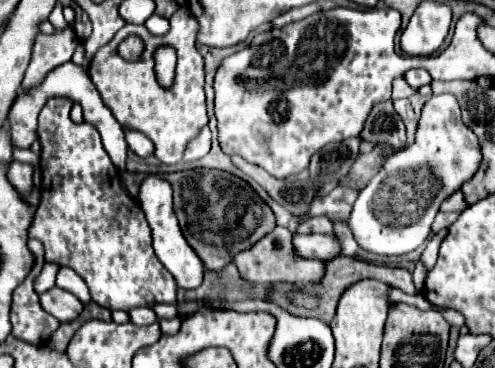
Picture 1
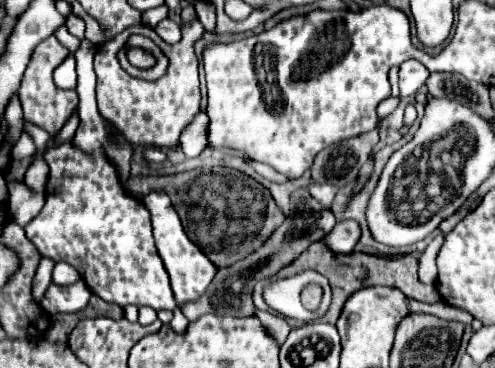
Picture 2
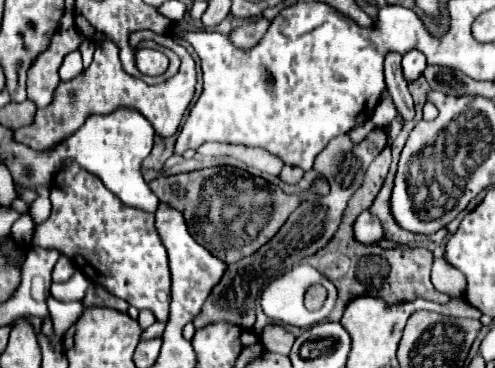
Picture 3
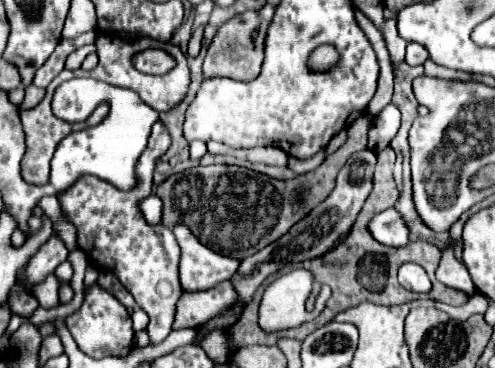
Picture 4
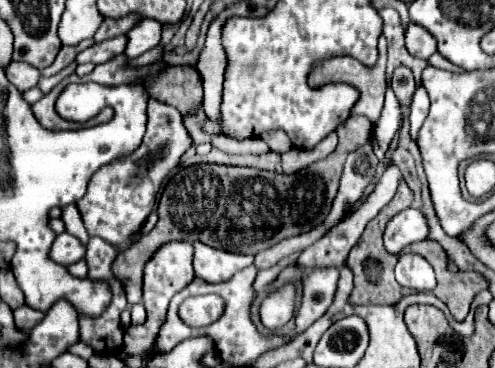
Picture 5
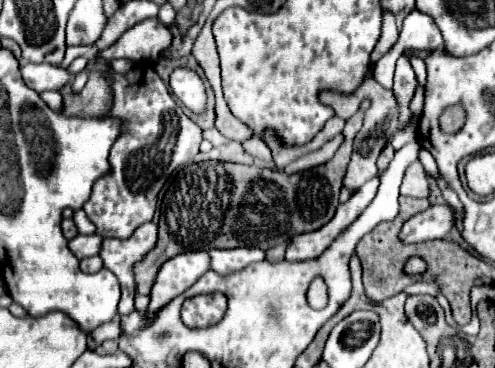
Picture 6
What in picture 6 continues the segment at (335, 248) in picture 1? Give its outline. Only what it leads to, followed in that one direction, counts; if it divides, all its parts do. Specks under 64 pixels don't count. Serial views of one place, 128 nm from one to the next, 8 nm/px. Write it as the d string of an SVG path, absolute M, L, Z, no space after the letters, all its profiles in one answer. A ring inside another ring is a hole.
M440 204L432 206L416 216L412 216L400 232L400 238L404 242L424 242L434 238L448 238L450 230L456 224L456 212L452 206Z

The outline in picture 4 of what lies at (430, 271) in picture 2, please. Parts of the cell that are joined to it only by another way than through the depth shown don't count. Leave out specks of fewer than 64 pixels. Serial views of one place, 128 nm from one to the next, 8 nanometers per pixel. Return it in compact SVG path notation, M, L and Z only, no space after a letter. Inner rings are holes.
M451 248L442 252L442 256L436 270L436 278L452 288L460 288L464 292L474 292L472 278L466 270L466 266L457 260Z

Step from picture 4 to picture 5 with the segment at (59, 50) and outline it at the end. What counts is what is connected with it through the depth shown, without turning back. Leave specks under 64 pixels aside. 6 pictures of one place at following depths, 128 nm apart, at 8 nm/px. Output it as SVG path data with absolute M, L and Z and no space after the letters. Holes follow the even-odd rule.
M84 40L84 42L76 44L76 46L62 46L62 50L58 52L54 64L48 66L48 68L44 68L44 70L42 70L42 76L52 76L52 74L60 72L60 70L66 68L70 62L74 62L74 58L76 58L78 52L82 52L82 50L88 48L88 46L90 46L90 40Z

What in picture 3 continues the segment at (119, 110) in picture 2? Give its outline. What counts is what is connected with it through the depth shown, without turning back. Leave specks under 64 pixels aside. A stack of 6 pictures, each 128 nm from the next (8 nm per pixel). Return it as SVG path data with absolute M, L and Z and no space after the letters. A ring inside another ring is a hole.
M134 32L130 36L130 44L138 44L140 40L152 38L158 44L166 44L166 48L174 50L182 64L176 76L172 76L170 80L166 80L164 84L158 86L148 86L142 80L136 80L132 76L128 76L122 70L120 64L120 56L118 56L118 46L112 44L112 40L102 40L96 44L96 52L94 52L94 60L92 64L74 80L68 82L60 82L56 88L56 96L52 98L52 104L48 104L48 108L38 108L34 122L28 126L22 126L14 132L14 138L26 146L30 146L32 150L44 152L50 150L52 146L64 142L68 136L72 136L72 132L76 132L84 120L92 114L110 114L118 108L134 108L138 112L142 112L154 126L158 136L172 136L176 134L184 112L188 108L188 104L192 102L194 96L194 84L196 84L196 70L194 70L194 60L192 56L186 52L186 48L182 48L176 40L172 40L170 36L160 36L154 32Z

